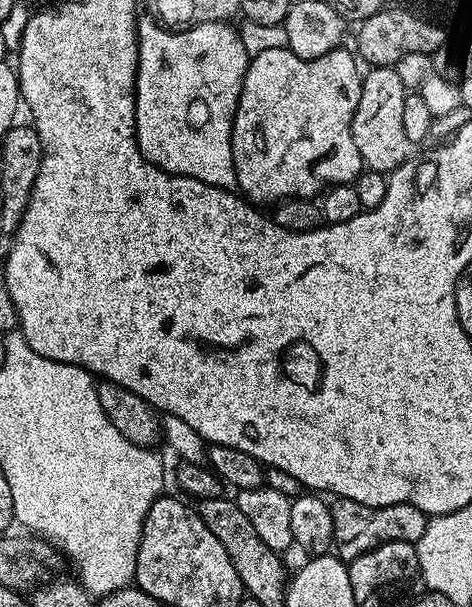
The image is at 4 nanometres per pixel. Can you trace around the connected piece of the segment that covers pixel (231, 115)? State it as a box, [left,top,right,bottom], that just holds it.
[135,16,249,191]

